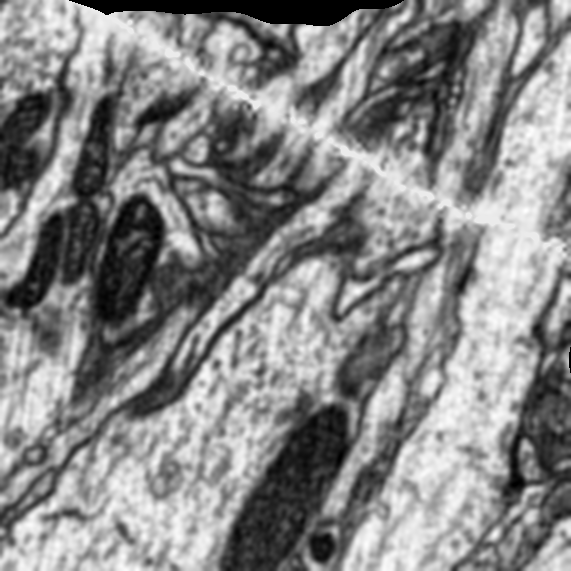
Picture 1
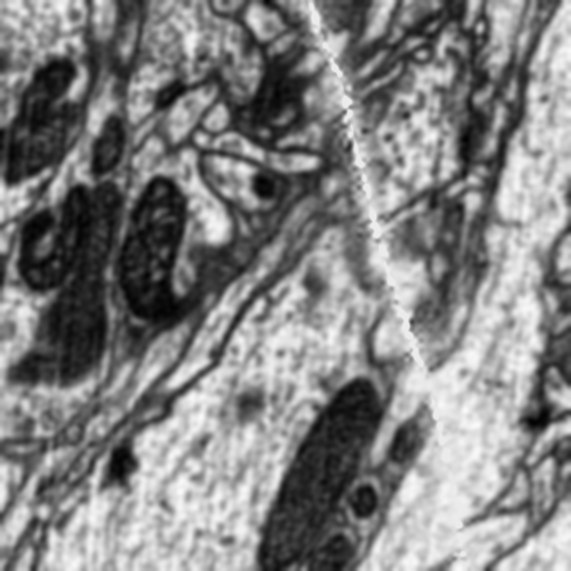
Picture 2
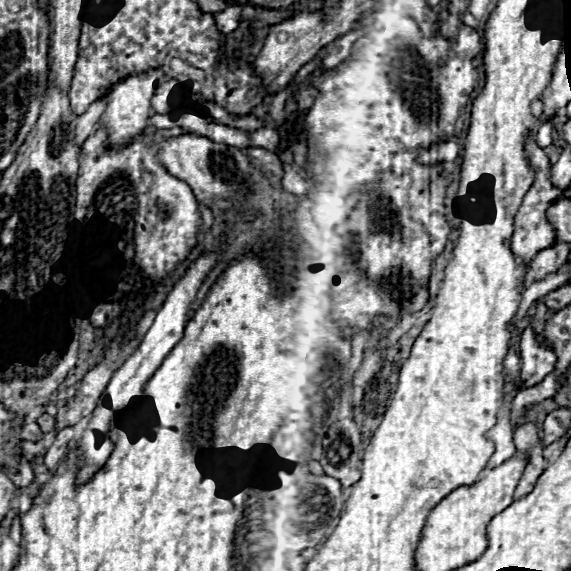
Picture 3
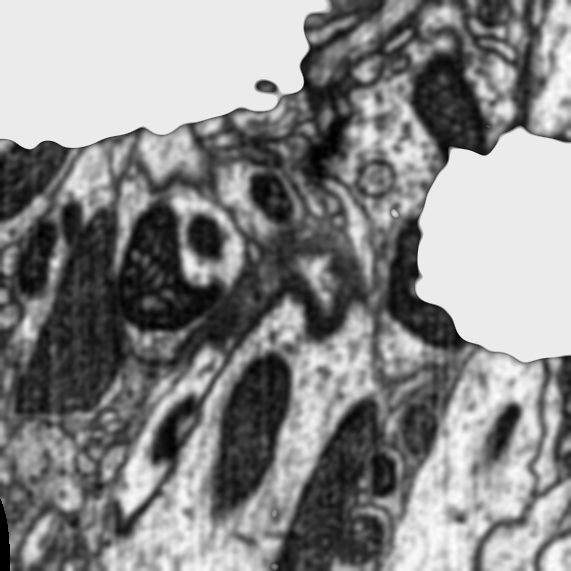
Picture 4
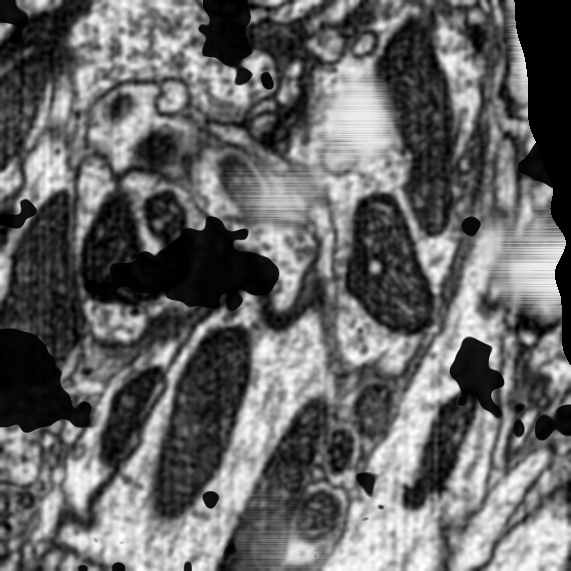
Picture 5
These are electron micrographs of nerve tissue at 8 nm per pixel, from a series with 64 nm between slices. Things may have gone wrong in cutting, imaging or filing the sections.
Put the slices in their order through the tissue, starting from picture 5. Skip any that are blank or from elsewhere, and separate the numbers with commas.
5, 4, 3, 2, 1

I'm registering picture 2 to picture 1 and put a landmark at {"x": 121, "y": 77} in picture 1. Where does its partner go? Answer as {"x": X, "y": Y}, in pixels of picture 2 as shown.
{"x": 134, "y": 52}

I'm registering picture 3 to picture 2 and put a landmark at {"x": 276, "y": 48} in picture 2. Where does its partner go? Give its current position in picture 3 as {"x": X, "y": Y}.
{"x": 220, "y": 23}

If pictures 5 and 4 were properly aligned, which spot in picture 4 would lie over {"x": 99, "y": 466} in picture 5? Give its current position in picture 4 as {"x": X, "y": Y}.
{"x": 144, "y": 492}

